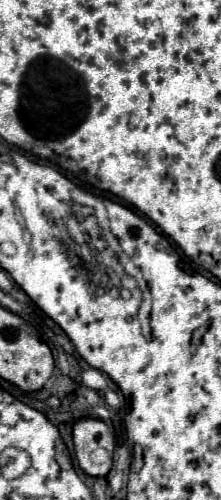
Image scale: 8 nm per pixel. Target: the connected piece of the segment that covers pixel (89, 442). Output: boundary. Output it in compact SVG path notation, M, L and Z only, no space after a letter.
M80 419L74 425L74 447L78 465L92 477L106 477L113 465L116 443L111 429L100 419Z

